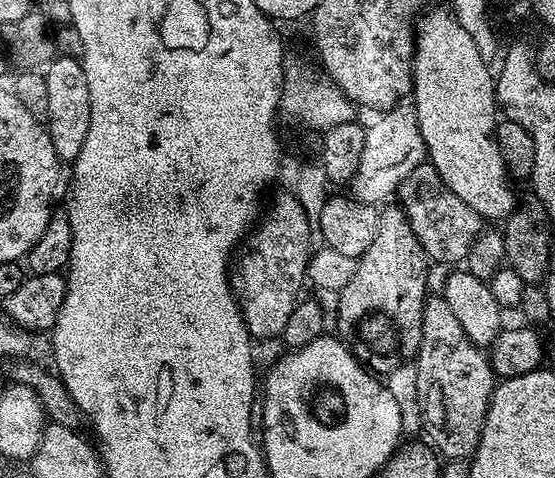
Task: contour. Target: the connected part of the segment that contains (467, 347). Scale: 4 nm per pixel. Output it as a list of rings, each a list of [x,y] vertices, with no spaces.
[[[432,296],[424,304],[424,323],[422,324],[422,340],[420,352],[414,359],[418,372],[418,408],[420,409],[420,425],[423,433],[428,433],[427,441],[434,447],[435,453],[444,460],[468,460],[475,454],[482,428],[486,424],[486,412],[492,399],[492,392],[498,385],[496,373],[492,371],[489,355],[481,347],[476,346],[466,336],[462,324],[454,316],[450,304],[442,296]]]

